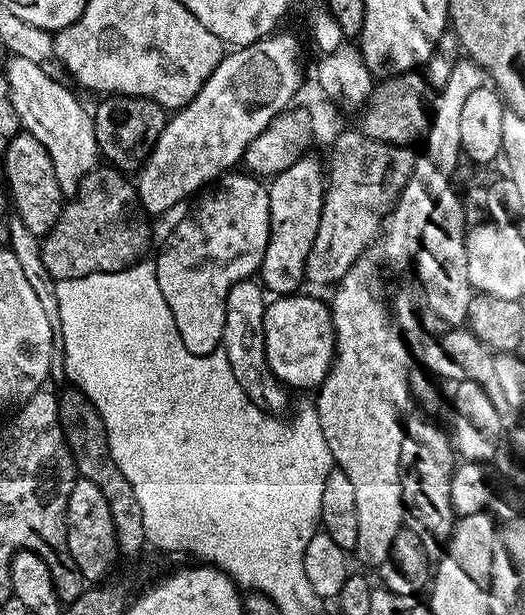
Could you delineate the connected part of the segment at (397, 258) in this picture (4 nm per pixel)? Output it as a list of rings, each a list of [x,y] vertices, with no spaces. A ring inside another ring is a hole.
[[[463,58],[456,61],[453,73],[445,86],[436,91],[436,98],[431,102],[431,119],[425,133],[423,150],[416,153],[413,172],[409,182],[402,190],[399,199],[392,205],[389,215],[381,228],[381,235],[374,243],[368,245],[352,268],[334,285],[335,293],[329,296],[329,307],[333,318],[335,331],[335,360],[331,364],[329,374],[317,389],[319,397],[313,400],[319,421],[321,434],[325,434],[325,442],[329,442],[329,450],[334,467],[340,468],[353,485],[353,495],[357,502],[357,546],[353,556],[363,564],[368,564],[371,570],[389,558],[389,546],[393,546],[393,538],[405,528],[405,513],[401,498],[401,442],[403,441],[403,425],[407,403],[412,403],[411,381],[409,379],[413,365],[411,352],[406,339],[393,323],[388,312],[388,303],[383,302],[383,290],[380,280],[383,268],[403,268],[412,263],[419,250],[419,239],[425,230],[423,216],[430,216],[436,198],[448,189],[451,174],[458,160],[461,160],[461,109],[462,103],[473,91],[484,87],[485,73],[475,63]]]

